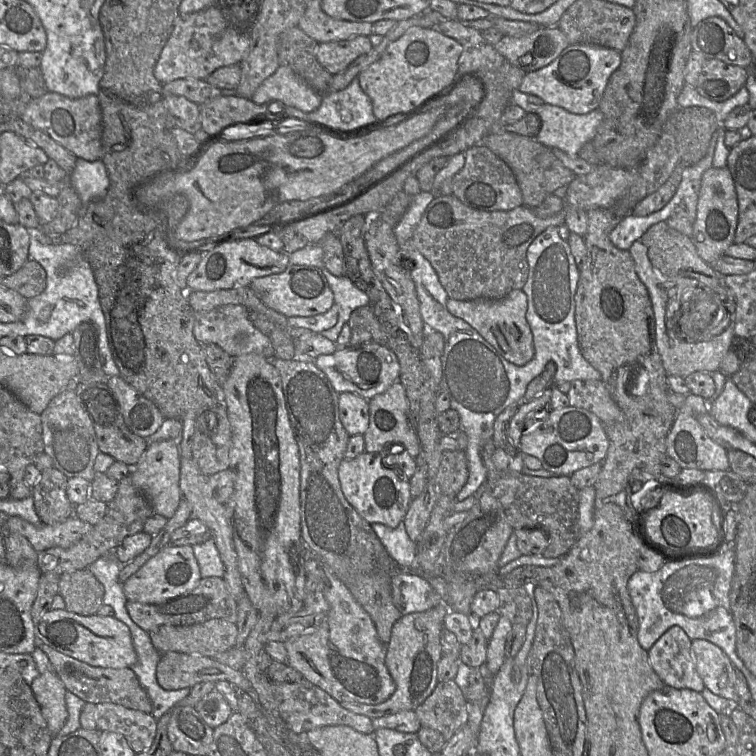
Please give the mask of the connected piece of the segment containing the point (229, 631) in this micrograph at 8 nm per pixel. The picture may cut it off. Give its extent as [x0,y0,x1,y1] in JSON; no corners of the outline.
[148,618,237,657]

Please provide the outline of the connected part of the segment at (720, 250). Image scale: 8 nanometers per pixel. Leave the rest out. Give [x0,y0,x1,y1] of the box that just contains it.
[691,167,738,265]

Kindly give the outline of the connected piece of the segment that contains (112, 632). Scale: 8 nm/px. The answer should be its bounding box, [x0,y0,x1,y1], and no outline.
[35,609,137,668]

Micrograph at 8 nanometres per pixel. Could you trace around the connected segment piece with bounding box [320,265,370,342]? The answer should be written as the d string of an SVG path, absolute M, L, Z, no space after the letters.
M325 266L321 268L337 305L338 318L336 324L320 334L332 342L336 342L342 327L347 324L351 313L358 307L369 304L368 295L360 290L346 275L335 276Z

